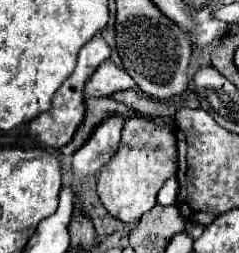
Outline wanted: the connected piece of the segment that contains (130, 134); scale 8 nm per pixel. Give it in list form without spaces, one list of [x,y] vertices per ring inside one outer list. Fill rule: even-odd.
[[[133,116],[129,120],[125,120],[123,124],[123,132],[121,132],[121,142],[119,142],[119,150],[113,156],[113,160],[99,172],[99,180],[97,180],[97,194],[101,198],[101,204],[105,206],[105,210],[121,220],[121,222],[139,222],[141,216],[145,212],[149,212],[155,204],[157,204],[157,192],[161,190],[163,182],[169,176],[175,176],[177,172],[177,142],[169,130],[169,124],[165,122],[155,122],[153,118],[145,118],[145,116]]]

